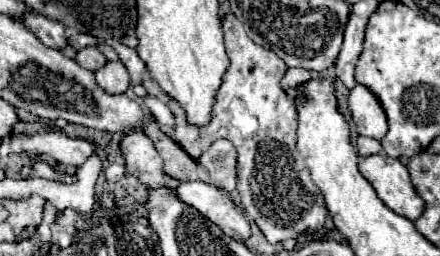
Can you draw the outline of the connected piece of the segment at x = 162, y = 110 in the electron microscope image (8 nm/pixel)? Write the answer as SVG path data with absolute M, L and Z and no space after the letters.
M149 95L143 99L143 103L145 103L145 107L153 113L155 121L157 121L159 125L175 127L175 117L173 117L173 113L169 111L169 107L167 107L165 103L161 103L157 97L149 97Z

